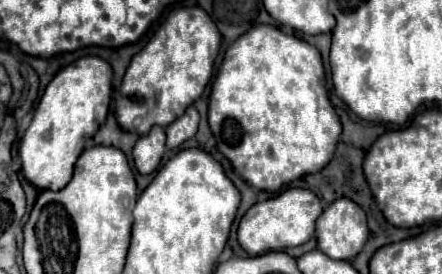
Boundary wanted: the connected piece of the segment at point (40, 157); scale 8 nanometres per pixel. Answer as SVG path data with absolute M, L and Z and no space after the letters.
M85 56L59 70L49 82L19 146L23 176L37 190L61 190L69 184L73 166L83 152L85 142L107 118L111 102L111 78L113 70L103 58Z

